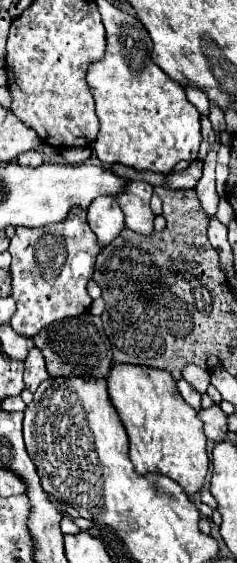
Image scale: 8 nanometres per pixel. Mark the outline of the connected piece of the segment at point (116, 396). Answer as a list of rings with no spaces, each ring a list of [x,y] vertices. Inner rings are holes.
[[[113,365],[107,377],[107,391],[125,425],[129,455],[137,473],[157,471],[175,479],[187,495],[197,493],[209,469],[207,443],[197,411],[179,397],[171,373],[143,365]]]

